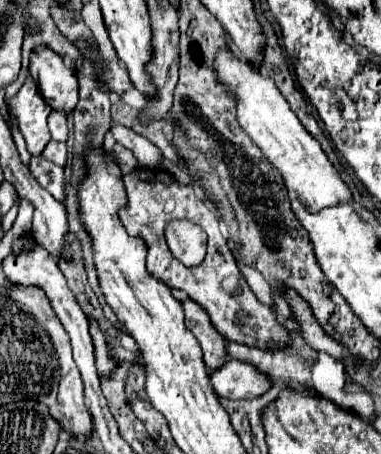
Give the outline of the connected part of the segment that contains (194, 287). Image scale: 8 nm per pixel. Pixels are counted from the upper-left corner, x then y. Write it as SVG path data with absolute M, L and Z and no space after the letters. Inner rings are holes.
M137 167L129 175L123 175L123 183L127 187L129 205L121 213L121 219L129 235L141 235L145 239L149 247L149 255L147 255L149 273L153 273L153 277L159 277L159 281L165 281L167 287L185 291L189 299L193 299L207 311L213 327L229 341L237 341L253 347L285 347L289 341L287 329L277 323L275 311L269 305L263 305L255 297L255 293L251 291L245 279L241 287L241 273L233 253L227 247L225 237L219 231L219 221L215 213L199 197L195 185L193 183L181 185L175 181L171 173L163 169L147 169L147 167ZM181 219L199 225L201 229L205 229L209 237L207 255L195 267L183 265L177 257L173 257L171 249L167 247L165 227L171 221L181 221Z

